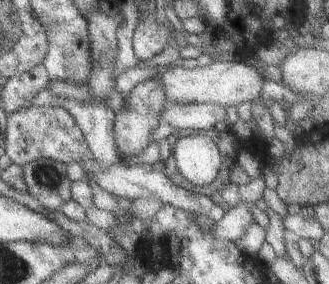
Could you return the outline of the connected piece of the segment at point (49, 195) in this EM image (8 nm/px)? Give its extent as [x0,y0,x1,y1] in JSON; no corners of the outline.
[21,158,71,210]

